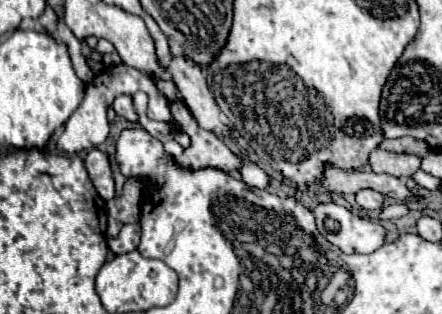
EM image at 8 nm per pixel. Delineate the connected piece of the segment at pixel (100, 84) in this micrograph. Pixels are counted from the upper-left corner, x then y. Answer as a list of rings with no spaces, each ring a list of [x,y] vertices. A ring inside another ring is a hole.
[[[118,65],[118,67],[110,67],[104,69],[102,73],[98,73],[94,77],[92,83],[86,85],[86,95],[82,99],[82,103],[78,105],[78,109],[70,115],[70,119],[64,123],[64,131],[60,137],[56,137],[56,147],[60,151],[66,153],[78,153],[78,151],[88,151],[94,149],[96,145],[104,143],[108,137],[108,117],[106,117],[106,107],[112,105],[114,97],[118,97],[120,93],[126,91],[144,91],[148,95],[148,117],[156,119],[156,121],[166,121],[170,123],[170,103],[168,99],[158,91],[158,87],[154,85],[154,81],[148,75],[142,75],[138,69],[128,67],[128,65]]]

